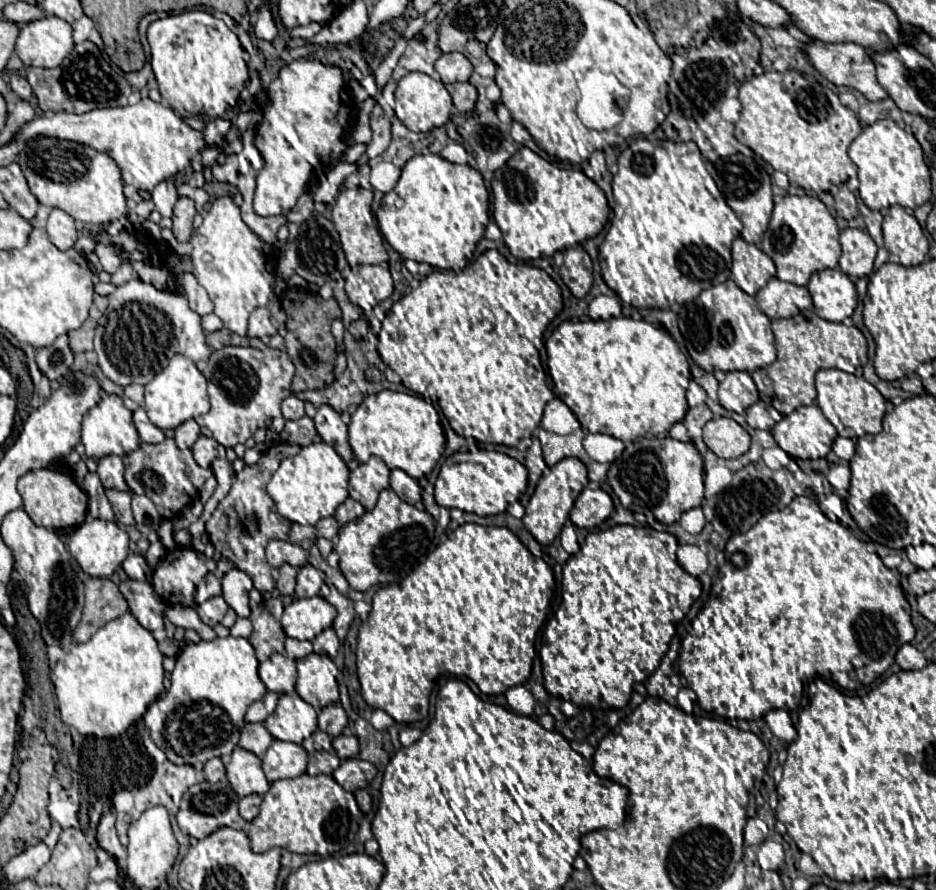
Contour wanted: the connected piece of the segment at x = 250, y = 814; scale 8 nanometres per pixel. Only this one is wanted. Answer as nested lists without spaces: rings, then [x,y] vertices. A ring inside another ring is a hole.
[[[251,794],[251,796],[241,798],[241,800],[239,800],[239,814],[241,814],[247,822],[251,822],[251,820],[259,814],[261,802],[263,802],[263,798],[261,798],[259,794]]]

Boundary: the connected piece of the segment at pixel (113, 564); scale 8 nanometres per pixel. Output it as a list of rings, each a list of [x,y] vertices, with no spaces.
[[[87,518],[85,524],[81,524],[75,534],[71,536],[69,542],[69,552],[75,556],[75,560],[79,562],[81,570],[93,578],[107,578],[111,576],[127,558],[129,554],[129,536],[125,534],[125,530],[121,530],[115,522],[107,522],[107,520],[97,520],[97,518]]]

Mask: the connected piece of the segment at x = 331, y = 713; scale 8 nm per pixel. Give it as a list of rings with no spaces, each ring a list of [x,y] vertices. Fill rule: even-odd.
[[[327,706],[319,712],[319,730],[327,732],[331,738],[339,736],[347,726],[347,714],[341,706]]]

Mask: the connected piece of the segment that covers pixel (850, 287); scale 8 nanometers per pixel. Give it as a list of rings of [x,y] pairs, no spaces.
[[[839,268],[815,272],[807,284],[815,312],[829,322],[843,322],[857,306],[857,290],[851,278]]]

